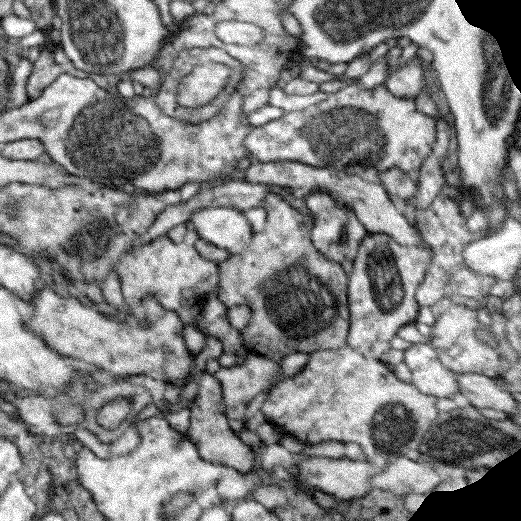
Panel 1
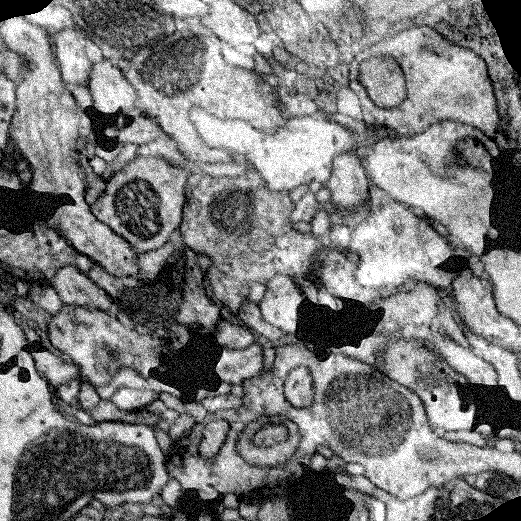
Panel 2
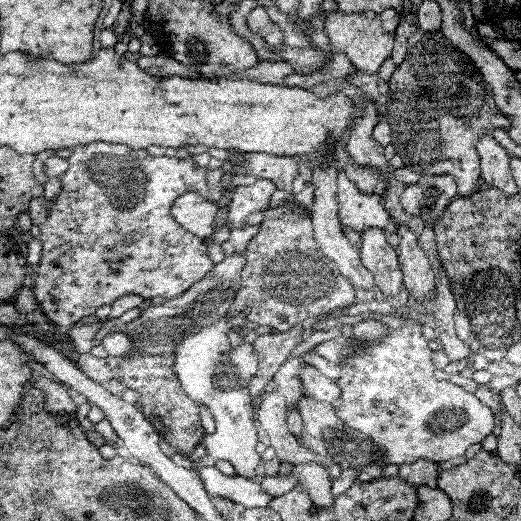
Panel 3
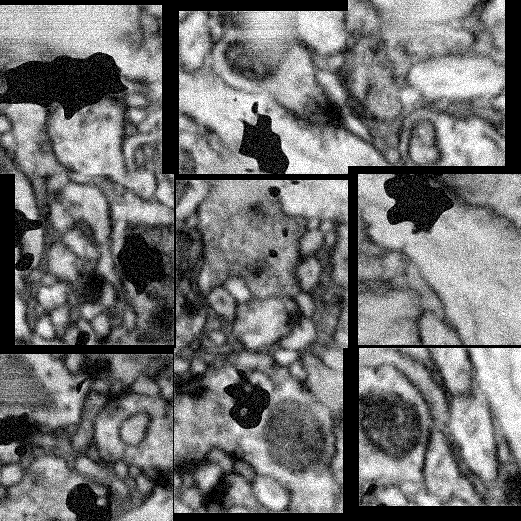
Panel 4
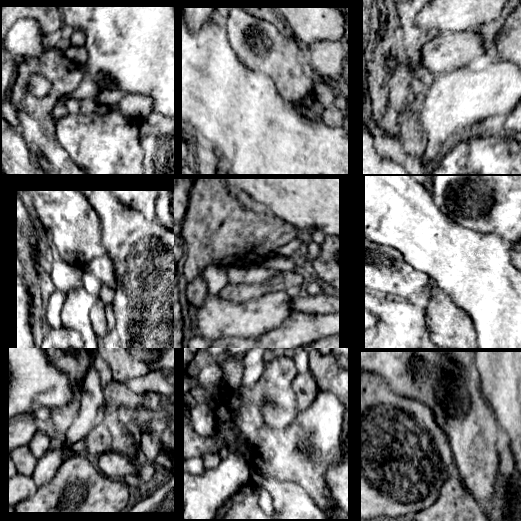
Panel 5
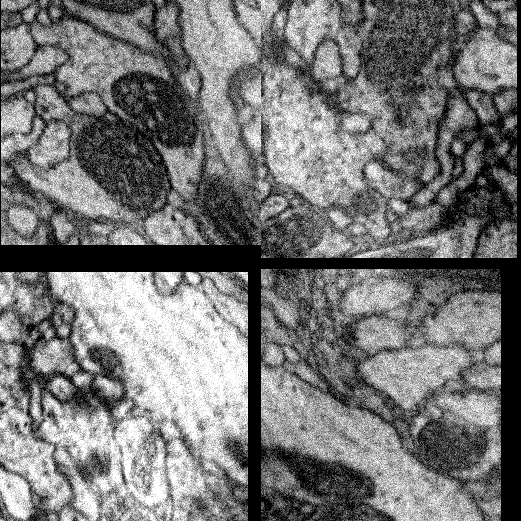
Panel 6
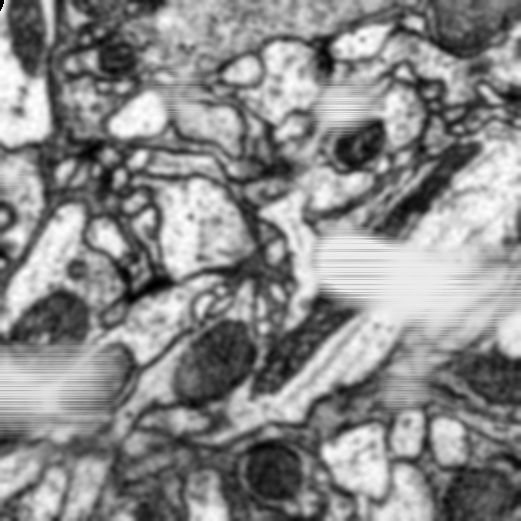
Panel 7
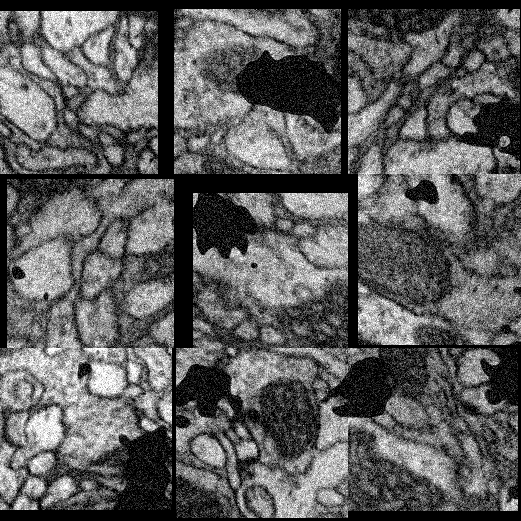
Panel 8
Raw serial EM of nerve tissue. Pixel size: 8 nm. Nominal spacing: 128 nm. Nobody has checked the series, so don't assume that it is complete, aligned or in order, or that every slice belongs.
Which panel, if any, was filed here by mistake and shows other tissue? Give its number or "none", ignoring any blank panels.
3

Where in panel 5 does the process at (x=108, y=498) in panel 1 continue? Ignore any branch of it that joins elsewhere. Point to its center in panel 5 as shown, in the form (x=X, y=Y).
(x=464, y=186)

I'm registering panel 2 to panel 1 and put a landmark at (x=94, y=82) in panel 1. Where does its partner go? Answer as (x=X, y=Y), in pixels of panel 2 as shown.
(x=368, y=479)

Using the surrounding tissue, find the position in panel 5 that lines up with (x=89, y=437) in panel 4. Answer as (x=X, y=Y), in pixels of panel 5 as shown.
(x=108, y=428)

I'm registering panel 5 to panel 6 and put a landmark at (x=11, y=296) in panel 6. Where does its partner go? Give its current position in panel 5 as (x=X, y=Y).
(x=13, y=22)

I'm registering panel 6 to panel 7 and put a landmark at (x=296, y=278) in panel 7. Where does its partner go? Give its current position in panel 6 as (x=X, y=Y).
(x=236, y=500)

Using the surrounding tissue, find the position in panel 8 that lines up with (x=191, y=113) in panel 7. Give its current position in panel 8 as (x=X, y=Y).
(x=164, y=380)

